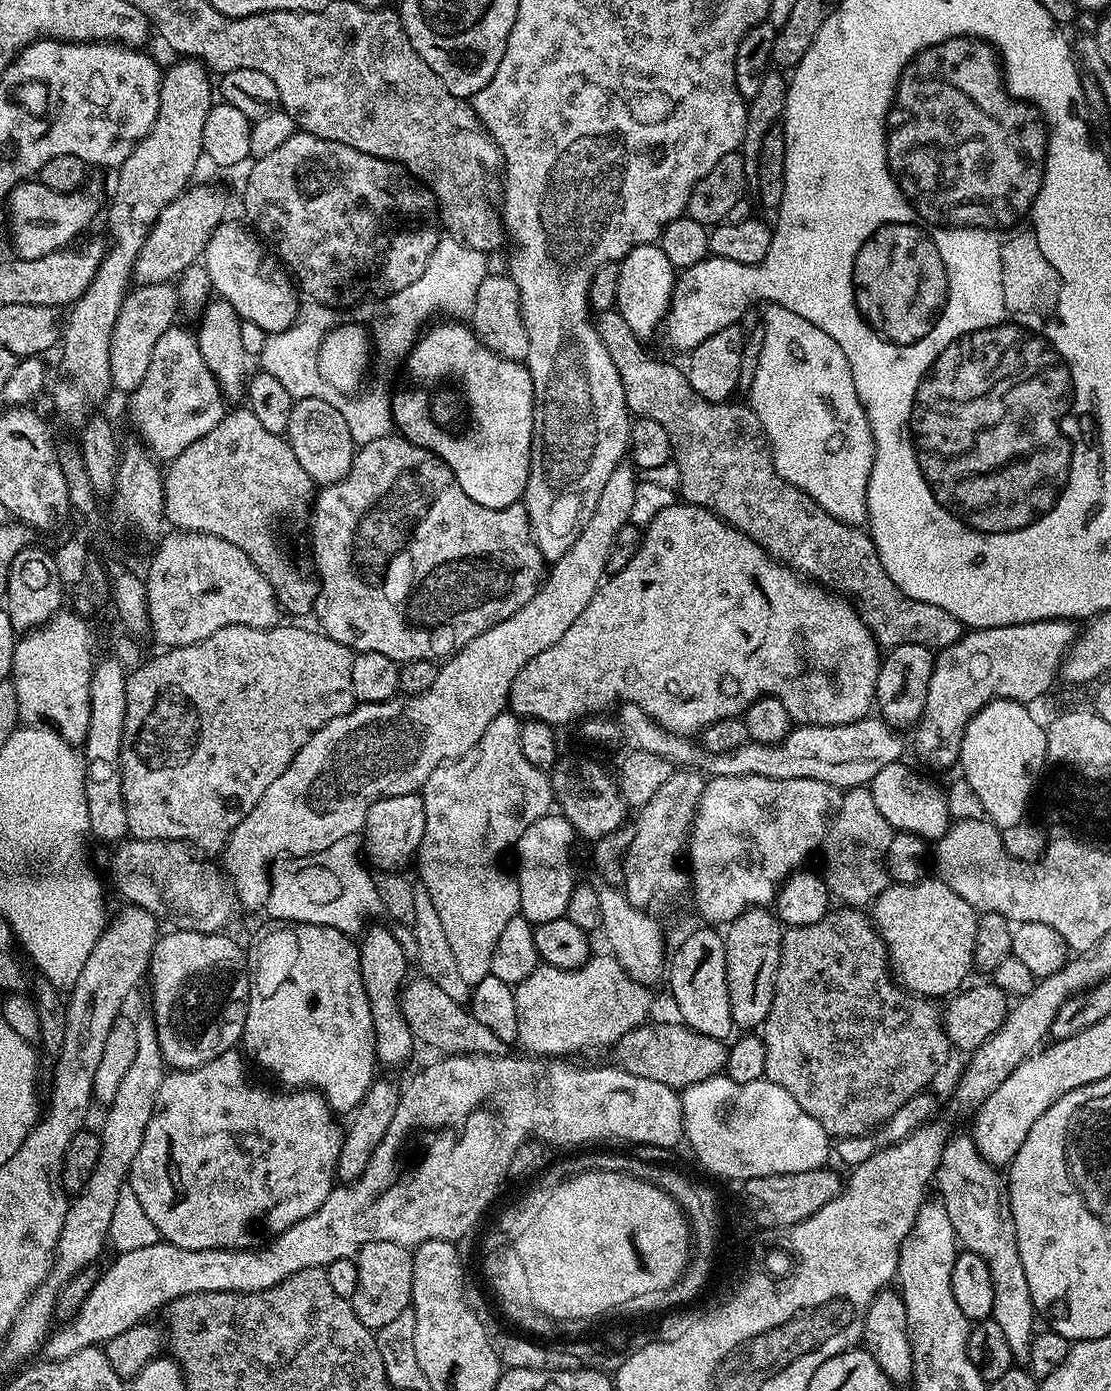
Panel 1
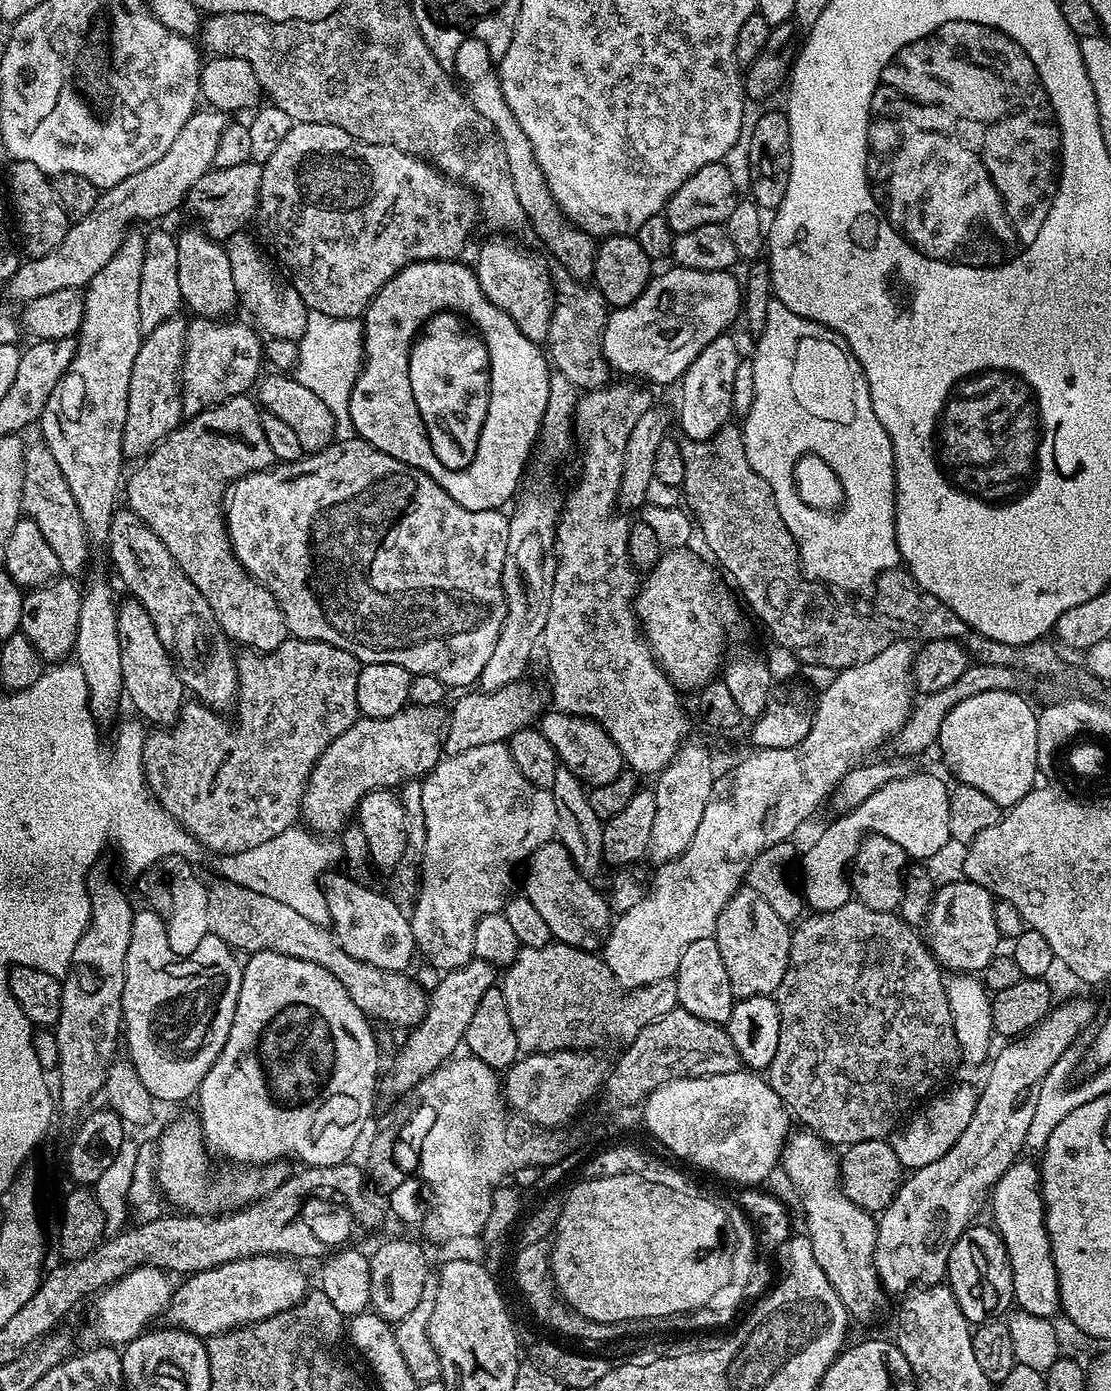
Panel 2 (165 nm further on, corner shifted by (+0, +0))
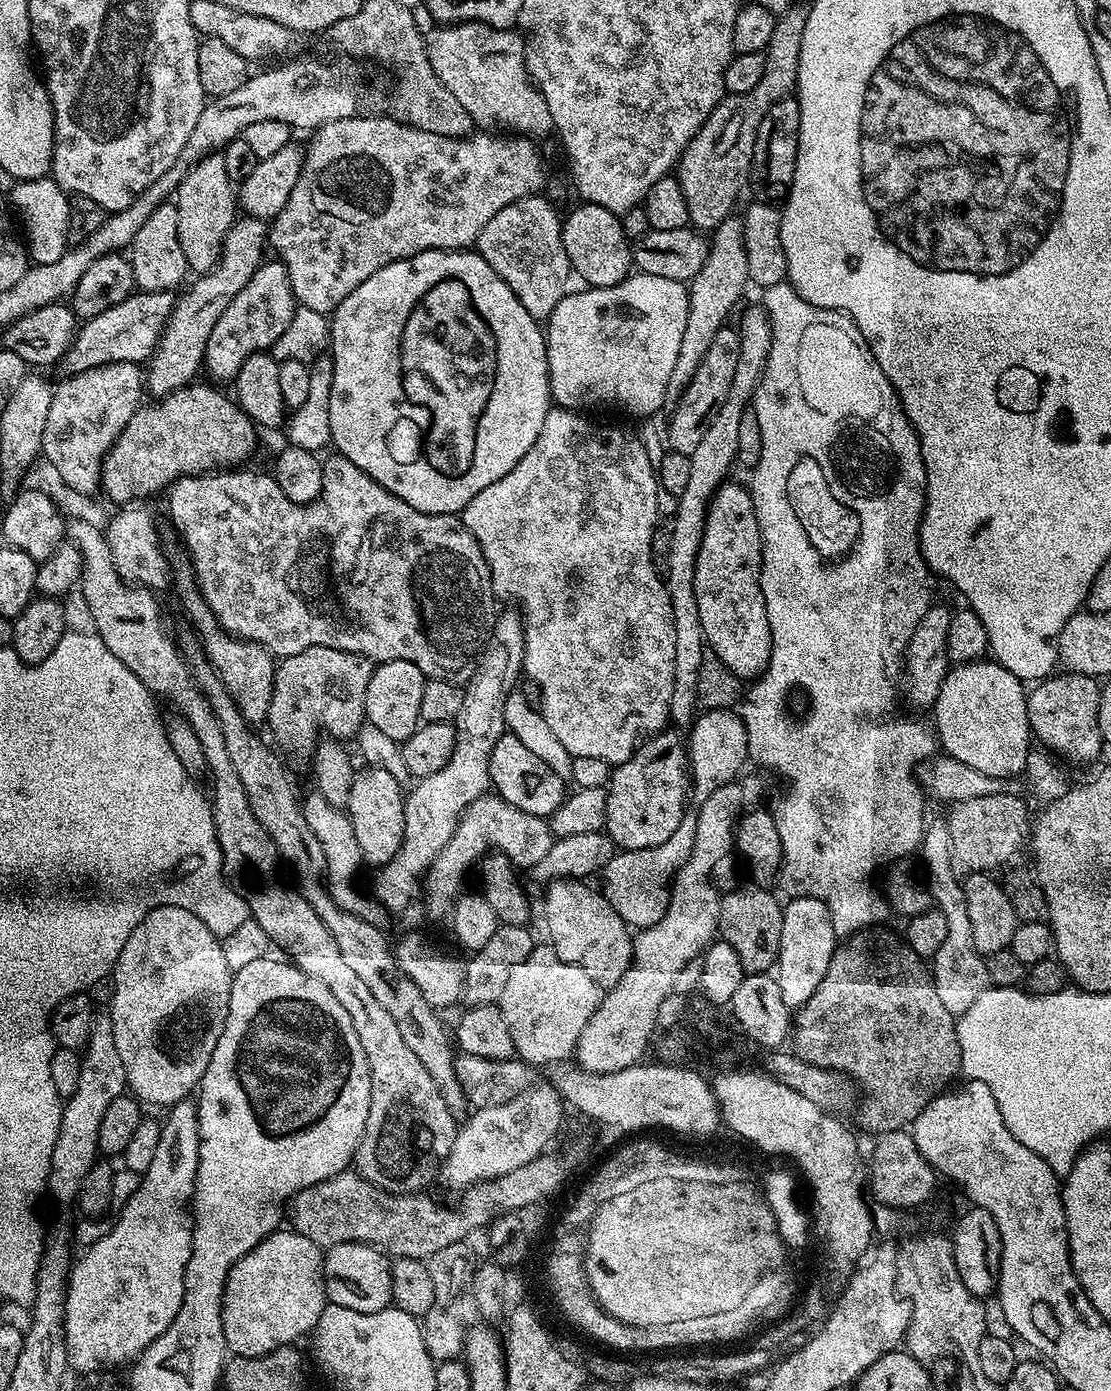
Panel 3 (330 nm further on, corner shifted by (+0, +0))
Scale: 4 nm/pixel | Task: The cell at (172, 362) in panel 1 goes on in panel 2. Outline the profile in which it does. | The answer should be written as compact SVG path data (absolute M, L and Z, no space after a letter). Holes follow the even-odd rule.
M203 318L191 321L191 331L184 341L178 377L180 406L185 417L197 416L223 400L244 396L247 388L251 389L261 375L262 340L259 340L261 337L257 329L251 323L228 323L232 322L225 322L223 319L210 321Z

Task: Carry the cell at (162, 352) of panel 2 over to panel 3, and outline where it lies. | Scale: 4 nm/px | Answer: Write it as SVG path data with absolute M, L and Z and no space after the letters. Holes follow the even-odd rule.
M237 219L232 229L224 235L220 263L212 271L201 275L197 279L200 281L181 300L179 297L173 303L172 313L168 315L164 330L160 333L160 341L146 364L146 388L153 392L153 397L169 396L177 388L187 388L197 379L196 371L201 371L206 342L210 338L210 330L214 330L214 322L222 318L226 306L234 302L238 290L250 282L265 259L268 230L269 225L265 221Z

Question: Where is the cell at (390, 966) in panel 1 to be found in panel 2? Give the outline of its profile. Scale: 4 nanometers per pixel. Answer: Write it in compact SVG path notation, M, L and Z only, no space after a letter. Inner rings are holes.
M345 874L329 875L326 880L328 898L328 919L331 931L339 944L355 960L373 964L389 970L404 970L409 966L412 956L417 955L412 921L388 896L375 892L375 887L359 885Z

